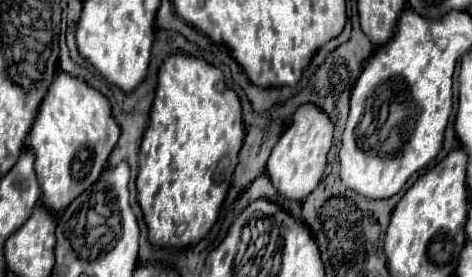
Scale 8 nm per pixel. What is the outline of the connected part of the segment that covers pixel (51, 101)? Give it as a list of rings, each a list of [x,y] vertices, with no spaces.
[[[59,72],[43,98],[33,128],[29,146],[35,150],[35,172],[41,184],[43,206],[51,212],[61,212],[81,190],[87,190],[107,164],[107,156],[119,140],[119,126],[111,116],[107,98],[81,78]]]

